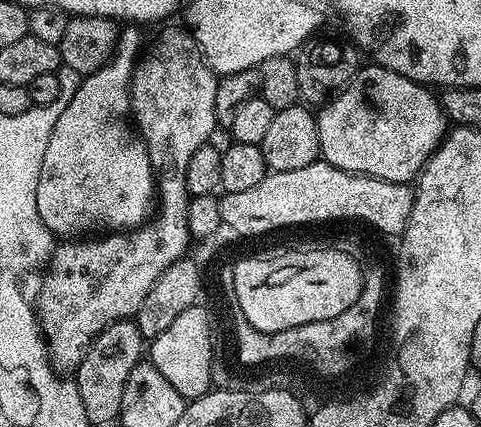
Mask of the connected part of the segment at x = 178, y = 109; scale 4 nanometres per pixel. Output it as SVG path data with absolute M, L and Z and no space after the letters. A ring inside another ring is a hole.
M190 33L169 35L164 46L153 47L136 62L131 77L131 114L137 133L147 146L151 166L155 169L159 215L155 214L138 229L113 232L96 240L63 240L56 245L45 270L47 275L43 278L43 287L39 290L39 302L37 298L39 324L43 327L47 339L47 353L56 371L78 370L81 360L87 355L87 349L97 335L114 322L134 319L141 304L145 304L145 296L149 296L149 288L153 288L153 284L161 280L161 272L165 272L165 268L169 268L188 253L187 245L192 245L193 239L187 219L187 165L197 148L208 145L211 131L216 129L216 96L216 75L200 54L199 46Z

